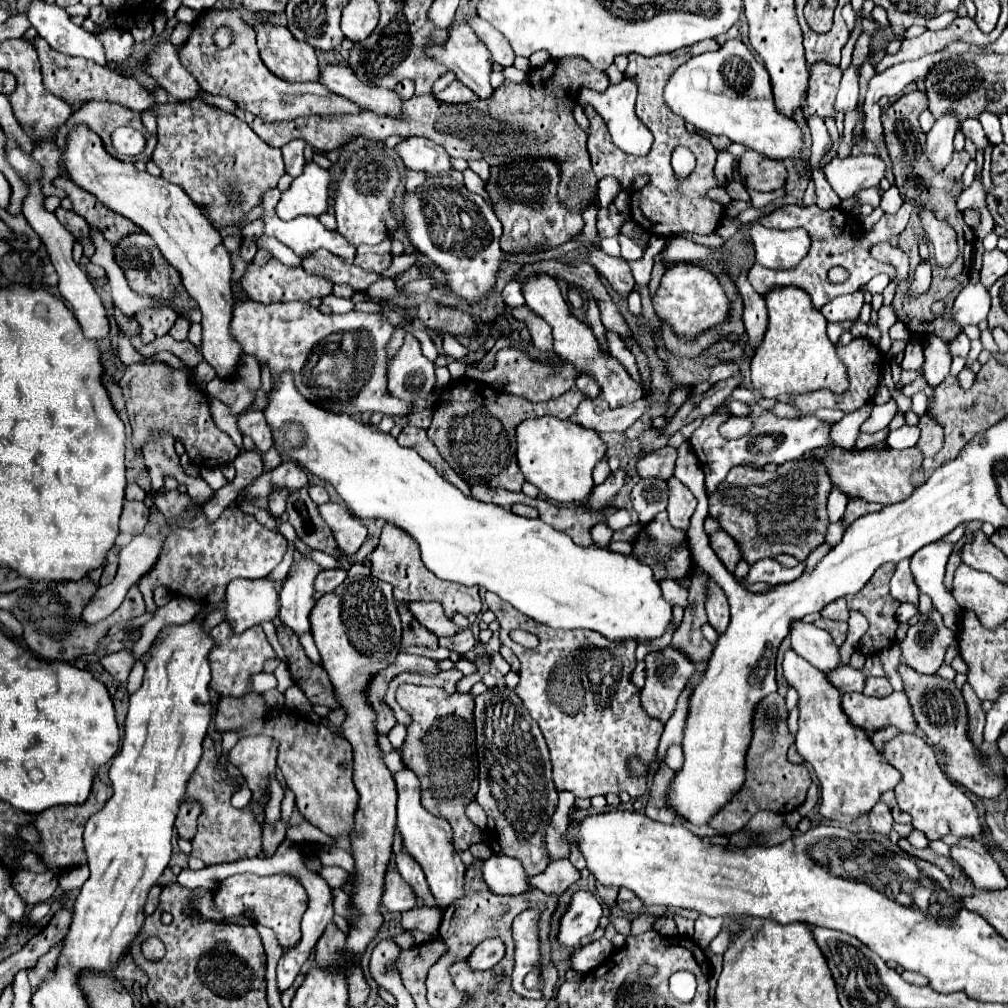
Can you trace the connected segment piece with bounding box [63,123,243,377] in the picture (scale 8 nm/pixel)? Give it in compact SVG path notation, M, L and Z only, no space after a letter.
M77 123L69 129L63 153L67 177L77 187L93 193L111 211L121 213L141 231L149 233L161 249L163 257L181 273L187 293L197 301L203 313L203 359L217 371L219 377L231 377L243 351L241 345L229 335L233 307L231 261L227 249L221 243L221 235L213 229L213 225L203 217L199 207L185 195L181 187L165 181L163 177L151 177L147 171L135 169L135 165L129 161L111 157L101 143L101 137L89 131L89 127L83 123Z

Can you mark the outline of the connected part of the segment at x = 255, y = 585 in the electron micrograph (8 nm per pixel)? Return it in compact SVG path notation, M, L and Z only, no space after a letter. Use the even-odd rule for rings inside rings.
M233 579L225 595L225 621L235 633L271 621L279 611L277 599L275 583L267 579Z

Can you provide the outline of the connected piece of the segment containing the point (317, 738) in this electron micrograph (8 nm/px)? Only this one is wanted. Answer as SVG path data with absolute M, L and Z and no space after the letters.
M259 693L221 697L215 705L215 727L219 733L235 731L239 737L267 735L279 741L277 765L287 781L287 787L295 793L295 805L301 815L329 837L351 833L359 795L353 785L353 749L349 741L333 737L325 725L309 719L285 719L285 713L269 707Z

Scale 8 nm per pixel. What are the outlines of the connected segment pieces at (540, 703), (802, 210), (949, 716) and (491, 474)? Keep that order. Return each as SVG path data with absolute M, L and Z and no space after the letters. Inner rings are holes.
M487 593L485 601L501 625L501 643L511 647L521 661L521 681L513 691L545 735L557 791L571 791L581 799L619 791L627 791L631 797L643 795L647 779L633 781L629 777L627 759L637 755L649 765L655 759L663 723L645 715L639 703L639 689L629 679L635 669L637 643L633 639L611 641L589 629L551 629L525 617L493 593ZM511 629L535 633L539 637L539 647L525 649L513 643L509 639ZM565 659L575 659L575 669L555 671L557 663Z
M903 203L901 209L895 213L895 215L883 215L881 221L873 227L873 231L863 231L861 225L857 221L853 221L853 217L849 213L845 213L843 209L829 209L829 211L823 211L819 209L817 205L811 205L811 207L799 207L799 205L787 205L787 207L781 207L777 209L775 213L769 213L761 219L761 225L770 229L777 230L791 230L795 228L804 228L811 237L812 244L809 249L809 255L805 255L805 259L789 269L789 271L769 271L767 267L761 267L759 263L755 263L749 273L747 273L747 279L749 283L753 285L753 289L759 293L759 295L765 295L771 287L785 287L785 285L795 285L795 287L801 287L803 291L807 291L813 299L813 307L815 309L821 309L825 303L833 301L835 297L843 295L843 293L855 293L859 291L863 285L867 285L877 273L887 273L889 279L895 279L895 271L893 267L885 265L885 263L879 263L875 259L871 259L869 255L869 247L873 243L879 243L879 241L887 241L891 235L895 233L901 233L905 229L909 215L913 213L913 205L911 203ZM833 265L841 265L849 271L849 279L843 283L843 285L833 285L829 283L827 279L827 271L833 267Z
M905 663L899 665L899 673L903 677L903 687L913 707L917 725L935 745L941 745L947 753L945 773L969 791L975 791L979 797L997 797L1005 783L997 779L989 769L985 769L983 763L977 759L977 749L969 743L969 737L965 735L965 701L955 683L941 679L939 675L921 675Z
M455 381L453 385L447 387L449 399L447 401L437 401L433 407L433 421L431 427L427 429L429 439L441 453L441 457L469 483L469 485L489 485L489 487L503 487L507 491L521 491L521 485L525 483L519 467L517 467L517 457L515 457L515 427L517 423L531 419L531 417L543 417L543 415L555 415L557 419L571 419L575 415L577 405L585 399L585 395L579 395L579 391L573 387L561 397L545 403L529 403L525 399L517 399L515 395L505 395L495 391L489 385L481 385L477 381Z

